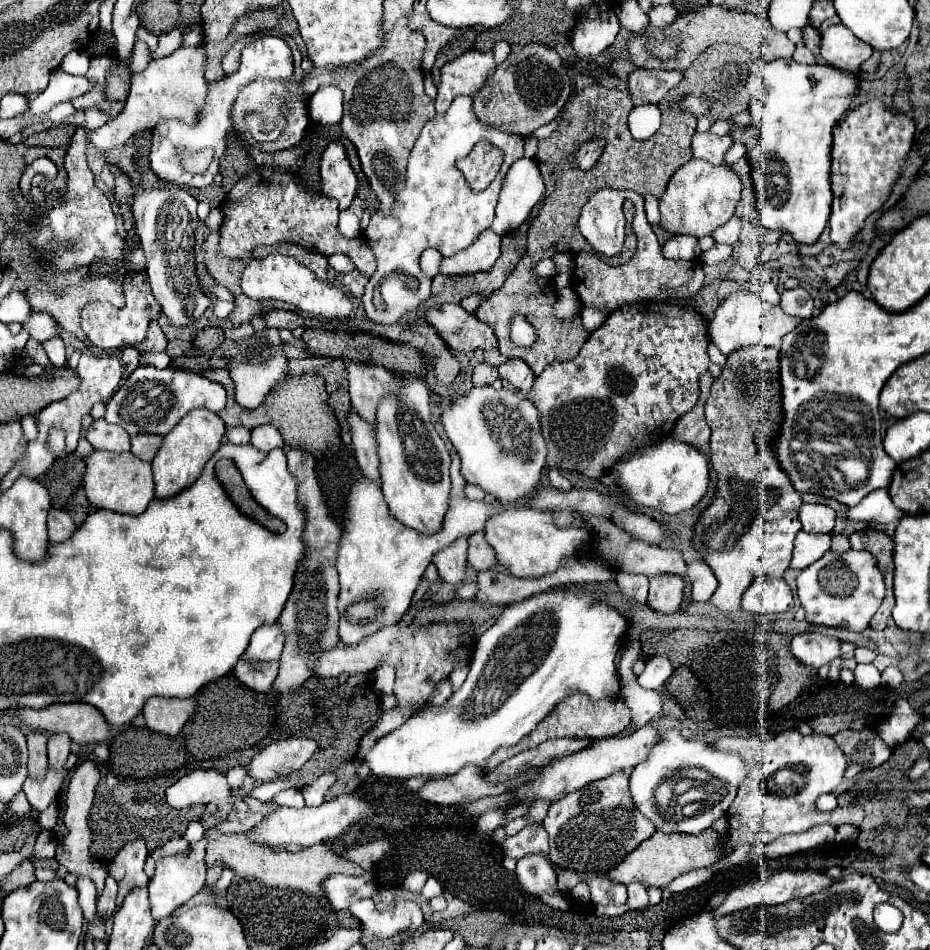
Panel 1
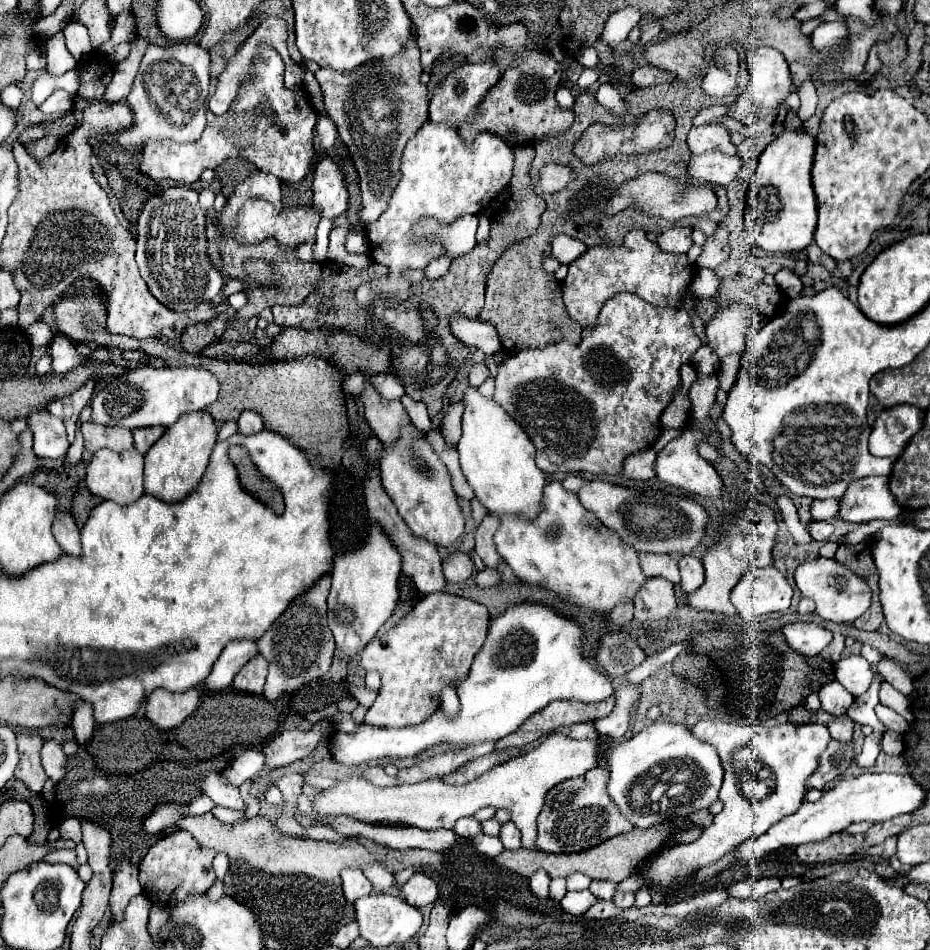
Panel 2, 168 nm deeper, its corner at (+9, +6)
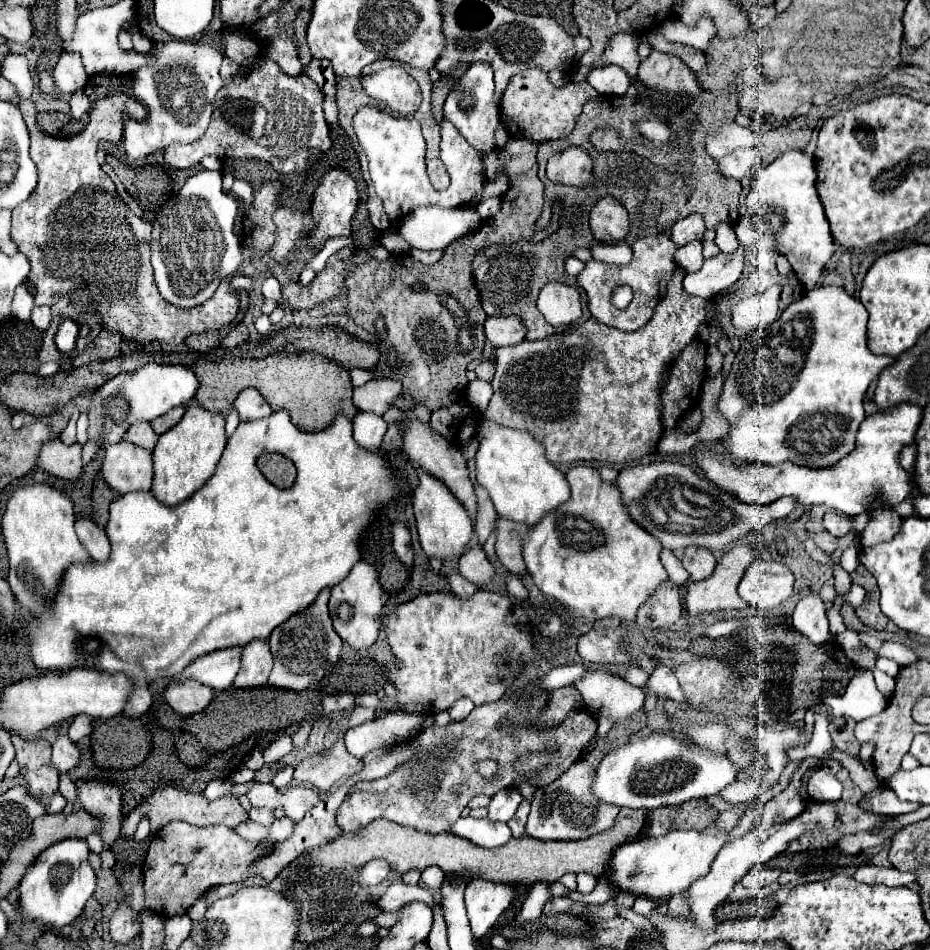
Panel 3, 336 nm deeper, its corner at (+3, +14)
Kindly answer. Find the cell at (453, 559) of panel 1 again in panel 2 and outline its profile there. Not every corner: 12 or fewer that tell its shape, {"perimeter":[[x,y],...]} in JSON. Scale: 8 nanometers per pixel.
{"perimeter":[[454,550],[442,560],[450,584],[472,578],[474,564]]}

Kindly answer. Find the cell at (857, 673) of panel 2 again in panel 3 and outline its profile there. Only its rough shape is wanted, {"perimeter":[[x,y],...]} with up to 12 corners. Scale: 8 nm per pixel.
{"perimeter":[[858,668],[844,695],[823,703],[834,715],[860,720],[880,714],[888,700],[872,672]]}

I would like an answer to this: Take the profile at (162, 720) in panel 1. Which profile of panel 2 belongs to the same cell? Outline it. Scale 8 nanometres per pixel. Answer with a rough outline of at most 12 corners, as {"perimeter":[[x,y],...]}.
{"perimeter":[[154,690],[146,718],[170,730],[196,708],[198,690]]}

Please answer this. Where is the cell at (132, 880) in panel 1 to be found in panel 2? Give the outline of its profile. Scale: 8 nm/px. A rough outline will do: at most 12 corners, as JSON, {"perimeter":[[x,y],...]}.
{"perimeter":[[118,862],[110,892],[112,920],[142,892],[138,868]]}

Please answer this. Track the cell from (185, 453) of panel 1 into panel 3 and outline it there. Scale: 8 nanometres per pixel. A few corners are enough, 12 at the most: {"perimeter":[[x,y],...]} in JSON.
{"perimeter":[[202,406],[152,452],[150,490],[180,504],[214,474],[224,418]]}

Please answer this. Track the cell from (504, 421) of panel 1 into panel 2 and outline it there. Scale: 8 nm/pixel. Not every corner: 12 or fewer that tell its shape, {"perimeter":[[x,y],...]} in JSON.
{"perimeter":[[464,390],[456,448],[496,516],[534,518],[546,476],[524,428]]}

